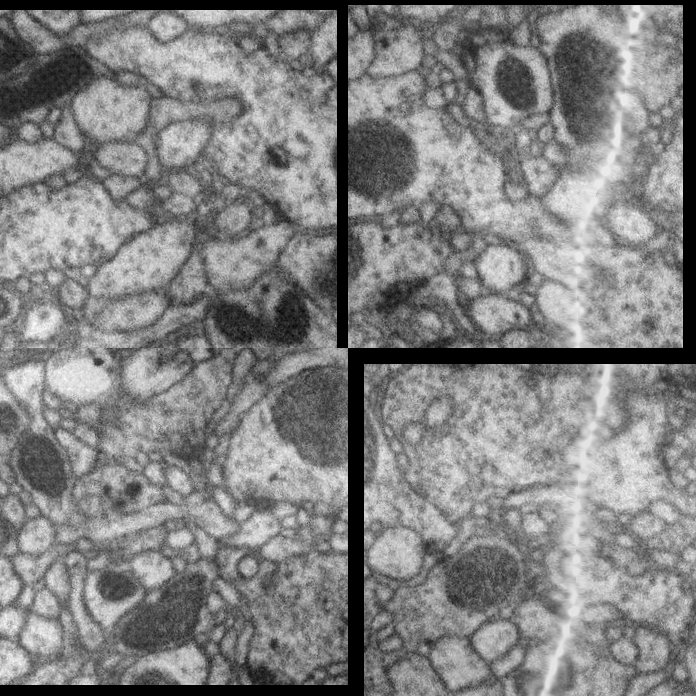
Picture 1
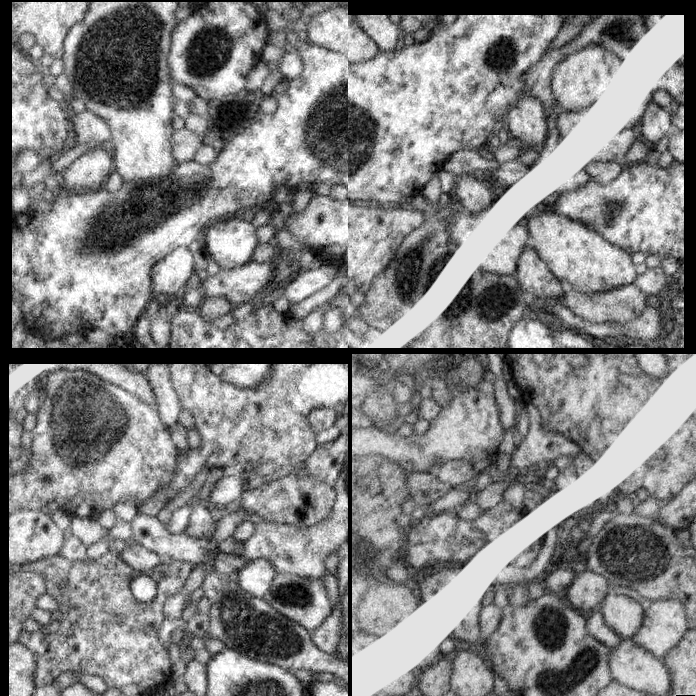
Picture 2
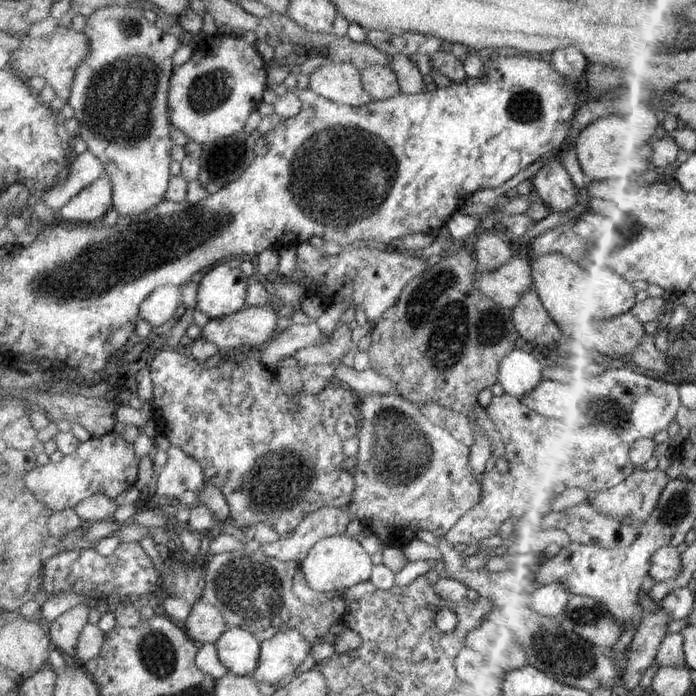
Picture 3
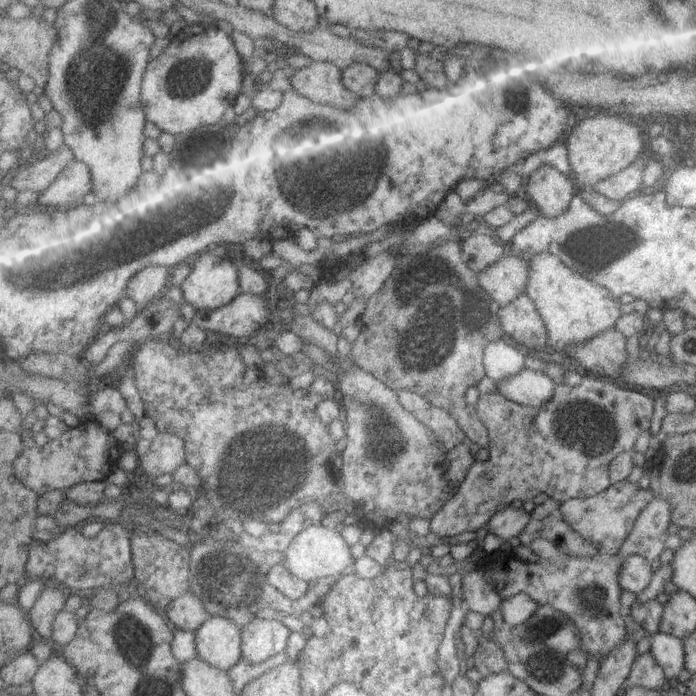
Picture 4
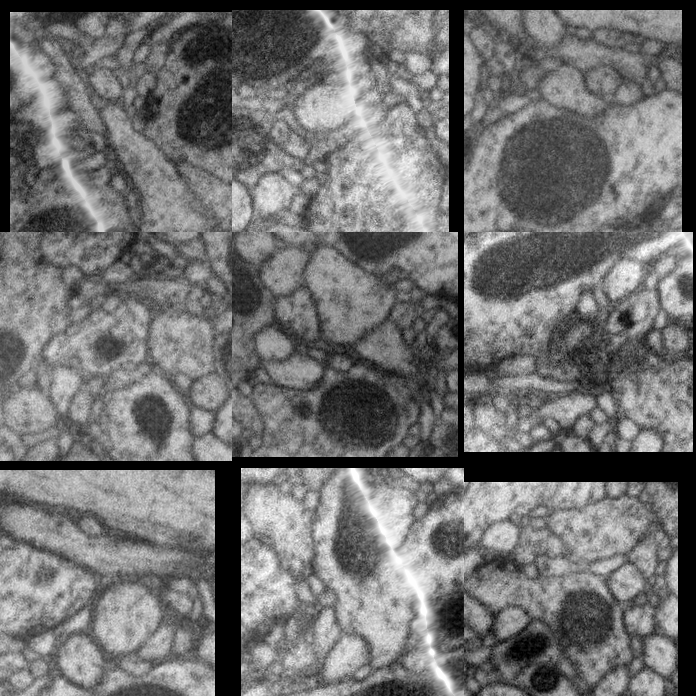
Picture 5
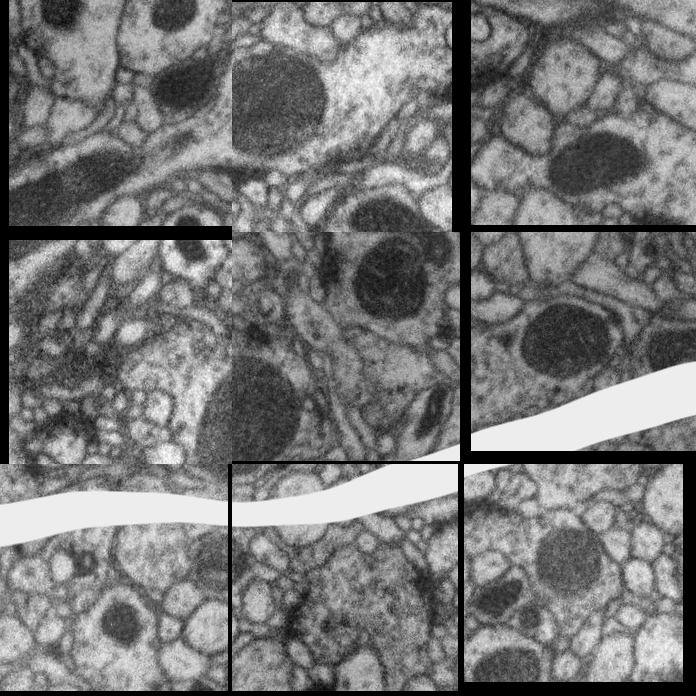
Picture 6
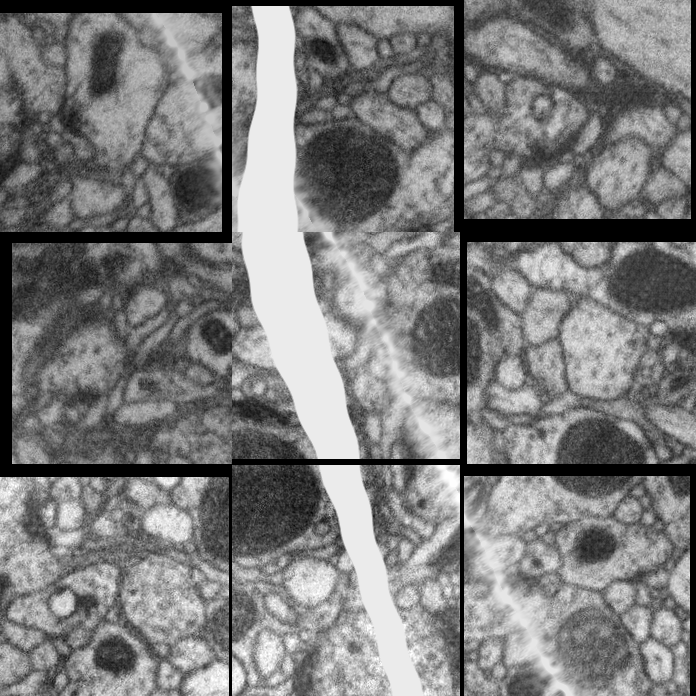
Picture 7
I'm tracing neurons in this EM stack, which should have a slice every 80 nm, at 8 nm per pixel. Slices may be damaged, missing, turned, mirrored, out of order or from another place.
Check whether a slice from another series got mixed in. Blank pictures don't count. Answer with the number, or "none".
none

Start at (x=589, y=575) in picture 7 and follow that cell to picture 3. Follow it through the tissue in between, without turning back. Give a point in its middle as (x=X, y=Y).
(x=634, y=501)

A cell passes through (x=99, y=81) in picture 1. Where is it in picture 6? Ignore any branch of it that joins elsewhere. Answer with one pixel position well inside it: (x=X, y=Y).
(x=566, y=74)

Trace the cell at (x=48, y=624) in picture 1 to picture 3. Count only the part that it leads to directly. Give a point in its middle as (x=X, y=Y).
(x=671, y=684)

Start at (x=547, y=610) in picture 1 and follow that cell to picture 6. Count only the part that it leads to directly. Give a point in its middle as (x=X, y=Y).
(x=185, y=597)

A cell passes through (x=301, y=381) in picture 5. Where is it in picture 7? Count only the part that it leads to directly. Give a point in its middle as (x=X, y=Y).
(x=527, y=401)

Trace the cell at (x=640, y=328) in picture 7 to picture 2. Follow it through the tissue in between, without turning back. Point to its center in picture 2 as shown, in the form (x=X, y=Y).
(x=581, y=257)

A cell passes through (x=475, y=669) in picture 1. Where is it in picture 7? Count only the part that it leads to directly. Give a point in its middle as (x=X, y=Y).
(x=270, y=650)

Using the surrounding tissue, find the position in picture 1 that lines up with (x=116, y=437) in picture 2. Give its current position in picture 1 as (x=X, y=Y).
(x=291, y=432)

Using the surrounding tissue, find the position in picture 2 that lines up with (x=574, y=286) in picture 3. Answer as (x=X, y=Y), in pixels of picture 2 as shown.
(x=574, y=250)

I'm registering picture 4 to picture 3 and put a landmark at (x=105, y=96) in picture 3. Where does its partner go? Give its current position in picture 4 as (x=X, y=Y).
(x=81, y=86)

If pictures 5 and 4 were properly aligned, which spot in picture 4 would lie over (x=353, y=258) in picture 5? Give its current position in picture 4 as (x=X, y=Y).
(x=580, y=273)

